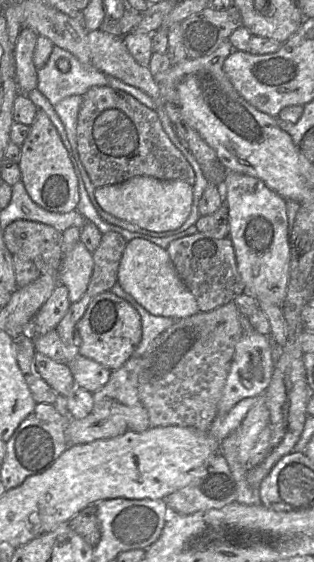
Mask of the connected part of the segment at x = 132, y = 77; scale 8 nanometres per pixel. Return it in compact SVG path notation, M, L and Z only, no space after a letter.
M102 30L88 31L87 37L94 68L141 89L154 100L158 109L165 111L164 100L154 76L148 67L134 60L122 37Z

